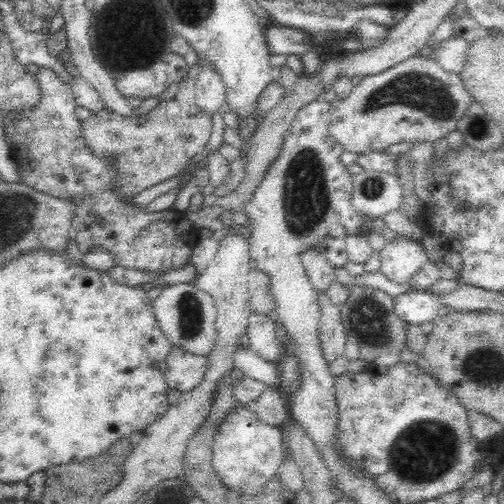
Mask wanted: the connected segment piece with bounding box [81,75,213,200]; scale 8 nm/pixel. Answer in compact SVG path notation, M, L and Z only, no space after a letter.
M186 75L173 98L160 101L145 115L125 117L104 108L81 121L85 145L115 172L113 192L120 200L178 176L192 164L192 156L204 150L211 136L212 114L196 104L195 92L195 79Z

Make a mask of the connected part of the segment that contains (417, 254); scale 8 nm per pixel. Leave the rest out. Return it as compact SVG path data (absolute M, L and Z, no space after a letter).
M398 236L392 241L386 241L378 253L381 262L379 272L388 280L402 285L406 285L409 278L428 262L426 249L412 237Z

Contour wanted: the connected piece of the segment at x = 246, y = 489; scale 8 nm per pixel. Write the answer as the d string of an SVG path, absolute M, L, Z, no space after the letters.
M240 406L240 408L230 410L216 428L212 443L212 467L226 488L241 494L241 496L256 496L262 492L262 488L268 482L276 478L279 467L284 460L282 444L284 444L282 428L260 422L250 406L248 408L247 406Z

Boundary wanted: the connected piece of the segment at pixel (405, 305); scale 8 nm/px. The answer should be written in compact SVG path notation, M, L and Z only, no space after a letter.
M409 289L406 293L400 294L393 298L394 312L400 319L407 322L408 325L422 325L427 323L431 325L438 318L438 311L442 307L439 304L437 296L430 291L416 291Z

